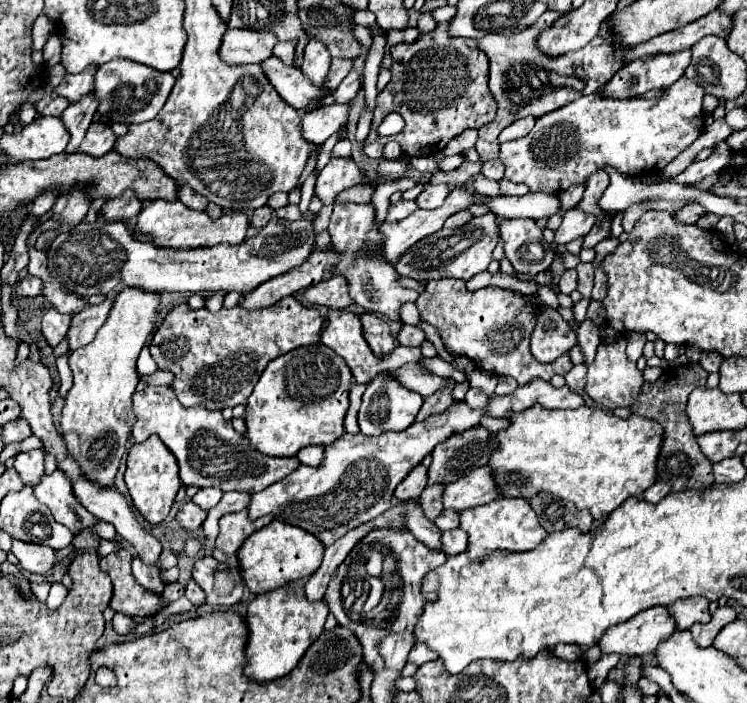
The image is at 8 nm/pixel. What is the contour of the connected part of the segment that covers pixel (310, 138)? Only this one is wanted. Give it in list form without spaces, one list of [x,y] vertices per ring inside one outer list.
[[[332,104],[303,115],[303,139],[307,143],[319,145],[327,137],[337,133],[341,125],[347,124],[347,104]]]

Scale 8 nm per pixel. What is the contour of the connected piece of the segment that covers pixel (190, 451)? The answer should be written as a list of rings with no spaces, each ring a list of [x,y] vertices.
[[[145,387],[133,395],[133,439],[145,441],[149,433],[161,437],[169,451],[177,457],[179,477],[183,485],[219,487],[221,491],[263,491],[271,483],[287,477],[301,463],[297,457],[267,457],[249,447],[245,435],[239,435],[231,421],[225,421],[221,411],[207,411],[205,407],[181,407],[171,387]]]

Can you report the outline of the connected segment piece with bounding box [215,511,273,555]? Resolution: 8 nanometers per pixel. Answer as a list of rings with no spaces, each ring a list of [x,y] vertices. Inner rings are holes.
[[[247,511],[225,515],[219,521],[221,531],[219,531],[219,537],[217,537],[215,545],[225,555],[237,555],[237,551],[241,549],[245,539],[251,537],[261,527],[269,525],[271,521],[273,521],[273,515],[265,515],[265,517],[257,519],[257,521],[251,521],[251,519],[247,519]]]

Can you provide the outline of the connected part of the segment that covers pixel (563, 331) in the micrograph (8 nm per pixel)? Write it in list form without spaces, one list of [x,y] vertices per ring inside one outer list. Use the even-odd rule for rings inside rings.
[[[541,303],[537,307],[535,321],[537,323],[531,333],[531,353],[539,363],[551,363],[577,345],[575,333],[553,307]]]

